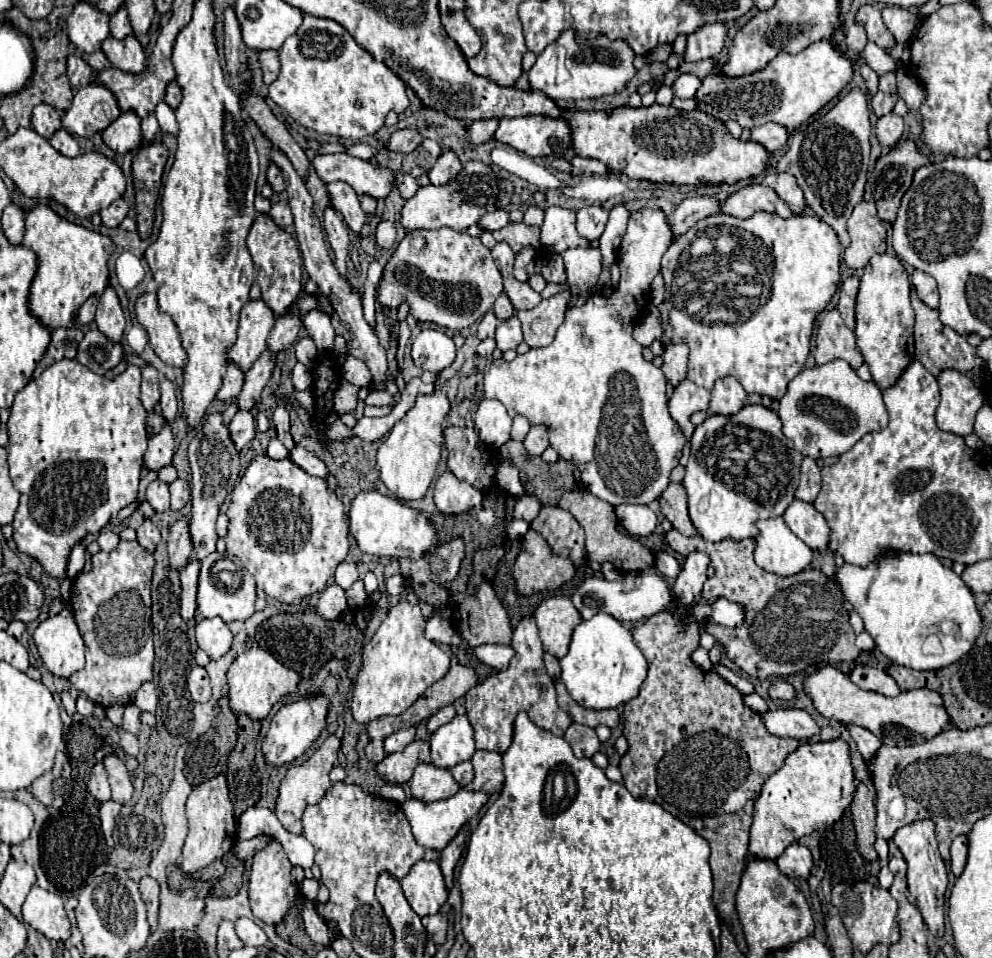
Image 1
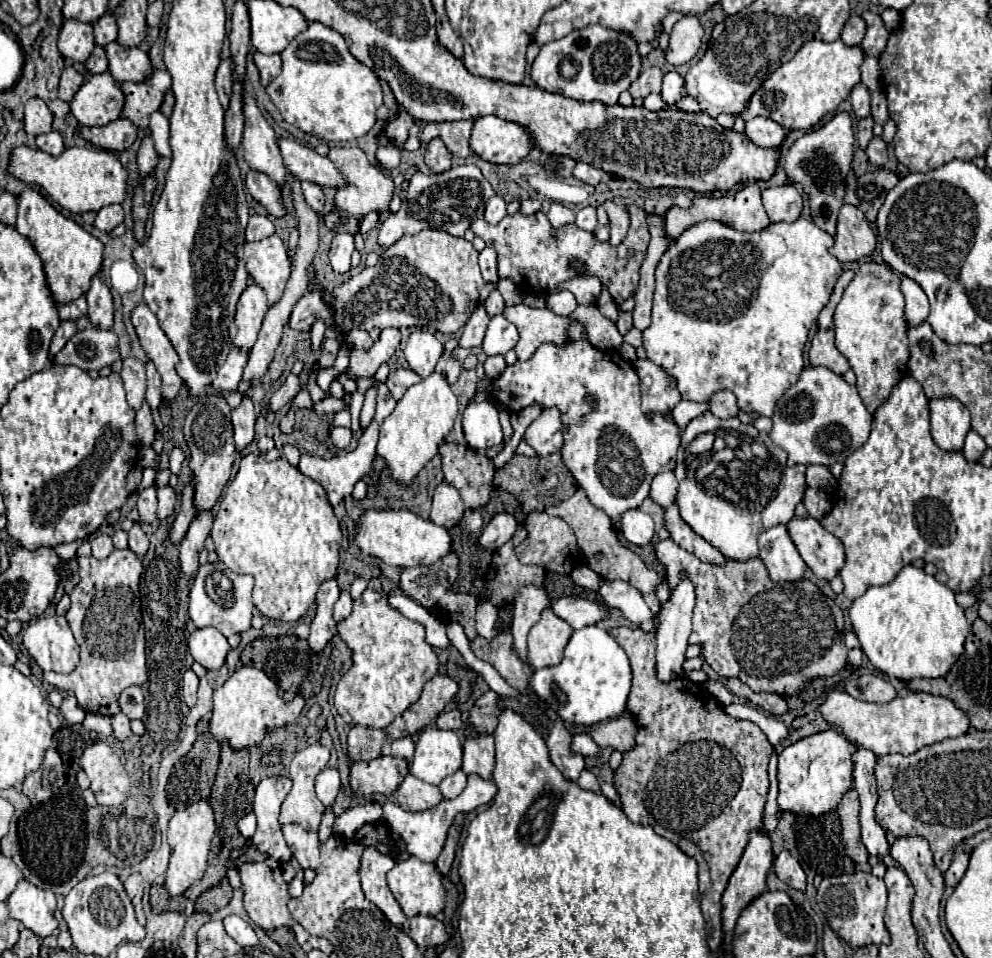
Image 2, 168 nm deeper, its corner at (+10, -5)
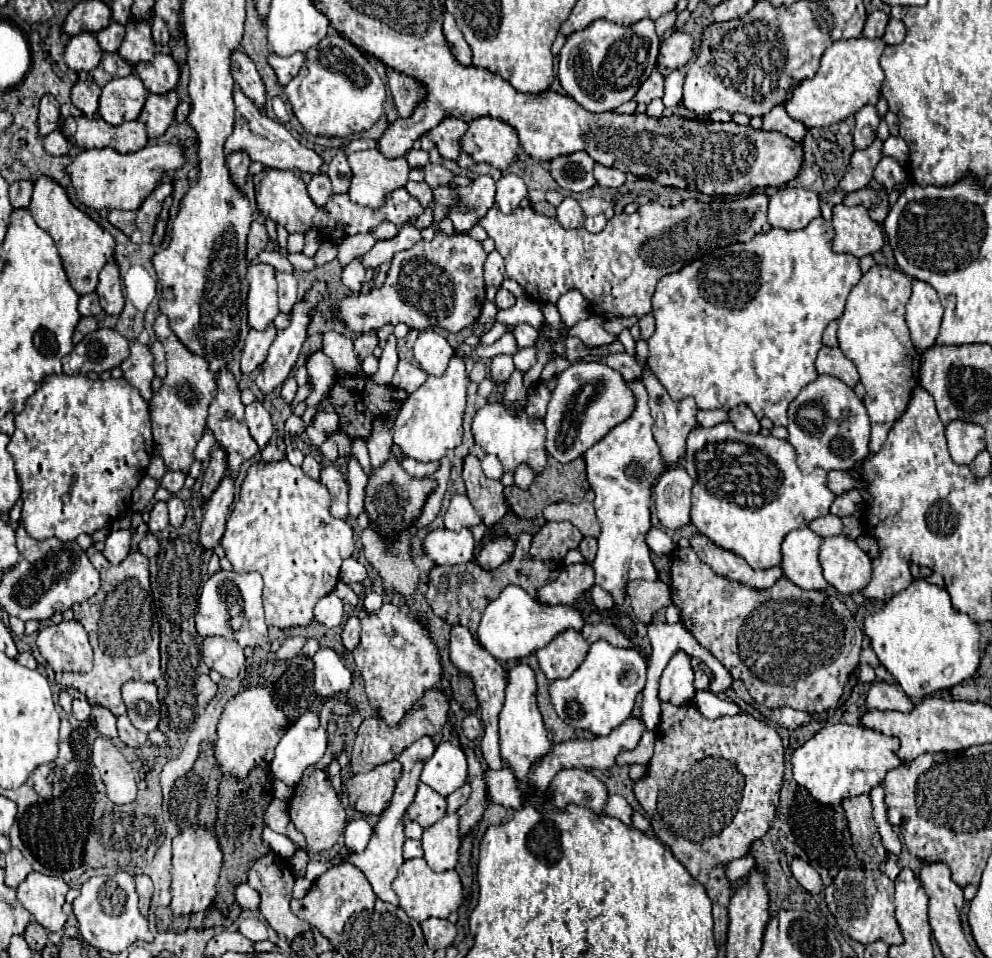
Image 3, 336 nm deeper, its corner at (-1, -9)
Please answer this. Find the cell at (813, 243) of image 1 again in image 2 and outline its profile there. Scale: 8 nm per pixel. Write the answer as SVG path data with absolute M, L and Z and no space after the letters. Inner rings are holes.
M805 218L775 222L751 234L737 232L715 220L687 228L657 264L653 318L651 326L643 330L647 358L677 378L677 388L687 400L707 402L713 392L729 388L737 396L741 410L773 416L777 400L797 382L803 370L803 348L809 328L829 302L833 286L841 276L841 264L829 254L831 246L833 238ZM709 242L727 244L721 268L713 268L709 262L687 262L687 250L697 250Z

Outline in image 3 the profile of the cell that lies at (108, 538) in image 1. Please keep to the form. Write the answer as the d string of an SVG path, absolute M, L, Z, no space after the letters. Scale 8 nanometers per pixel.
M112 530L106 538L106 548L104 548L104 556L108 562L112 564L120 564L132 546L132 532L130 530Z

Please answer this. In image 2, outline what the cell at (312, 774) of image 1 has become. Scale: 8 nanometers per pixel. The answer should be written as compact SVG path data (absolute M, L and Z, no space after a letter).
M323 744L307 746L307 748L303 748L301 752L295 754L295 758L293 758L293 762L289 766L289 780L293 782L293 788L291 788L291 792L287 794L287 798L285 798L285 802L281 806L281 816L279 816L279 824L281 826L285 826L285 824L299 824L299 826L303 826L307 830L317 830L319 828L321 816L325 812L325 806L315 796L313 780L327 766L327 762L329 762L329 748L325 748Z

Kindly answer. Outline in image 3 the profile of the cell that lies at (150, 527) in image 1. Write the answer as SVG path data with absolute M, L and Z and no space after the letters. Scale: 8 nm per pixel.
M148 532L148 534L140 540L138 548L140 548L140 552L142 552L144 556L148 556L148 558L156 556L156 554L158 554L158 540L156 540L156 536Z

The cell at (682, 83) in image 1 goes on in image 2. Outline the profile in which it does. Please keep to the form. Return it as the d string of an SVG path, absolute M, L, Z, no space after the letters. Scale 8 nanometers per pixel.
M667 72L663 76L663 88L661 88L661 96L667 102L667 106L673 106L685 92L685 80L681 74L677 72Z

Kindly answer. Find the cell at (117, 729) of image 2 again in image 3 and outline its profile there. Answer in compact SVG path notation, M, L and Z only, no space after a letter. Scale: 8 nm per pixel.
M120 716L120 718L118 718L118 736L120 736L120 740L122 740L126 746L142 746L142 744L148 740L148 736L146 736L144 732L136 730L136 728L130 724L128 716Z

